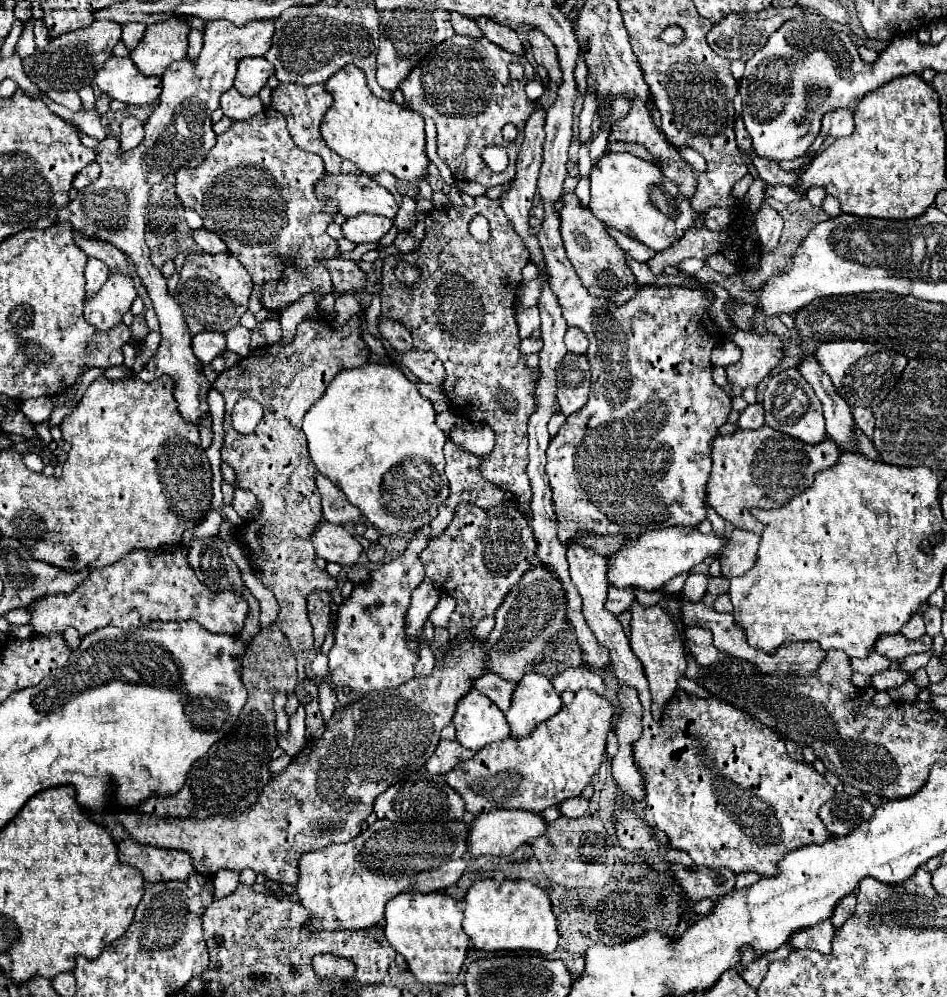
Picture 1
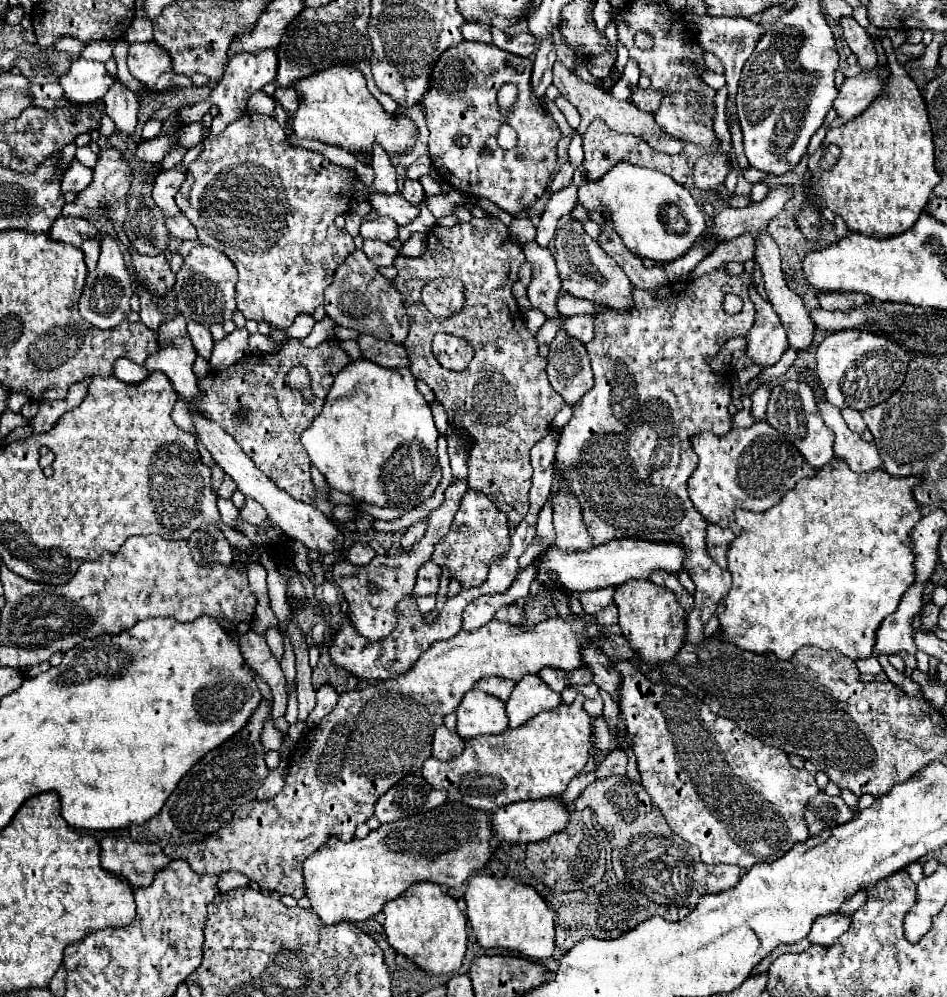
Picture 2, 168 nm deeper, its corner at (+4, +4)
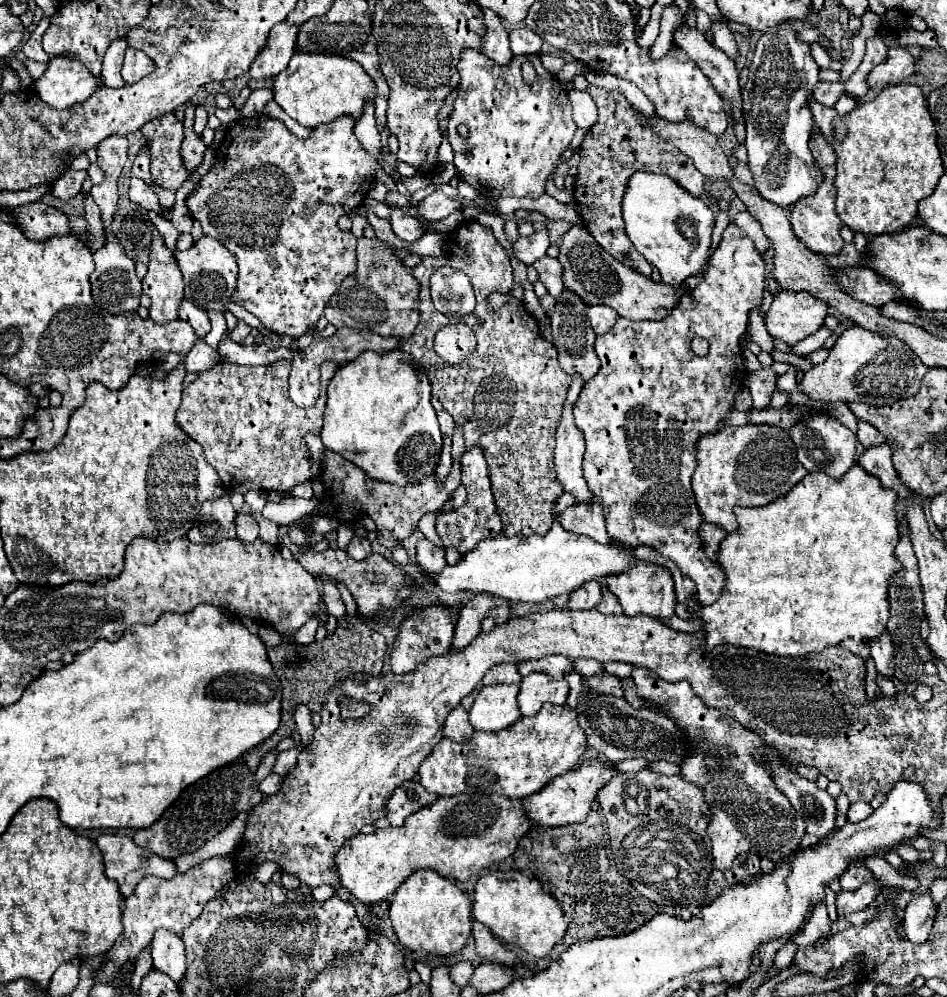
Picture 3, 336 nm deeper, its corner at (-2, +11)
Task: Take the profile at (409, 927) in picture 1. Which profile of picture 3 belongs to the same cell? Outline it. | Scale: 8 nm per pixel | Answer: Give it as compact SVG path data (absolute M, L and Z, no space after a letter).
M416 870L394 892L390 920L404 948L448 956L460 952L472 934L472 904L450 880L432 870Z

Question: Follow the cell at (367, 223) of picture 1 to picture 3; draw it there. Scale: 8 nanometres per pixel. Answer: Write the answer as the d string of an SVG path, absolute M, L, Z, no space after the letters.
M392 208L390 224L392 224L394 234L396 234L400 240L408 242L408 244L420 240L422 234L426 232L426 228L424 228L424 224L422 224L420 218L416 218L416 216L412 216L412 214L406 214L406 212L400 210L400 208Z

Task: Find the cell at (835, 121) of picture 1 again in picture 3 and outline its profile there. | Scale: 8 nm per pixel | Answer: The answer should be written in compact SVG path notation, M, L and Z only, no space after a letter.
M890 48L888 52L888 58L886 62L878 64L870 76L866 78L868 86L870 88L884 88L888 84L898 84L898 82L904 82L906 78L910 78L914 74L914 56L906 50L906 48Z

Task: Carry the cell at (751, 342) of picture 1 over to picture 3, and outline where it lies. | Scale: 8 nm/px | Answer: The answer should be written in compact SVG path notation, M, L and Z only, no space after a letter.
M780 292L766 316L766 328L772 338L794 346L814 334L828 316L828 304L810 292Z

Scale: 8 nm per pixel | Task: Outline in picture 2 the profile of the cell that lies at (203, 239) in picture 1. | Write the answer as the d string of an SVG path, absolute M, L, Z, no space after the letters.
M174 217L174 219L166 219L166 227L168 227L168 233L172 237L178 237L178 239L192 239L196 241L198 239L198 233L194 229L194 225L184 217Z

